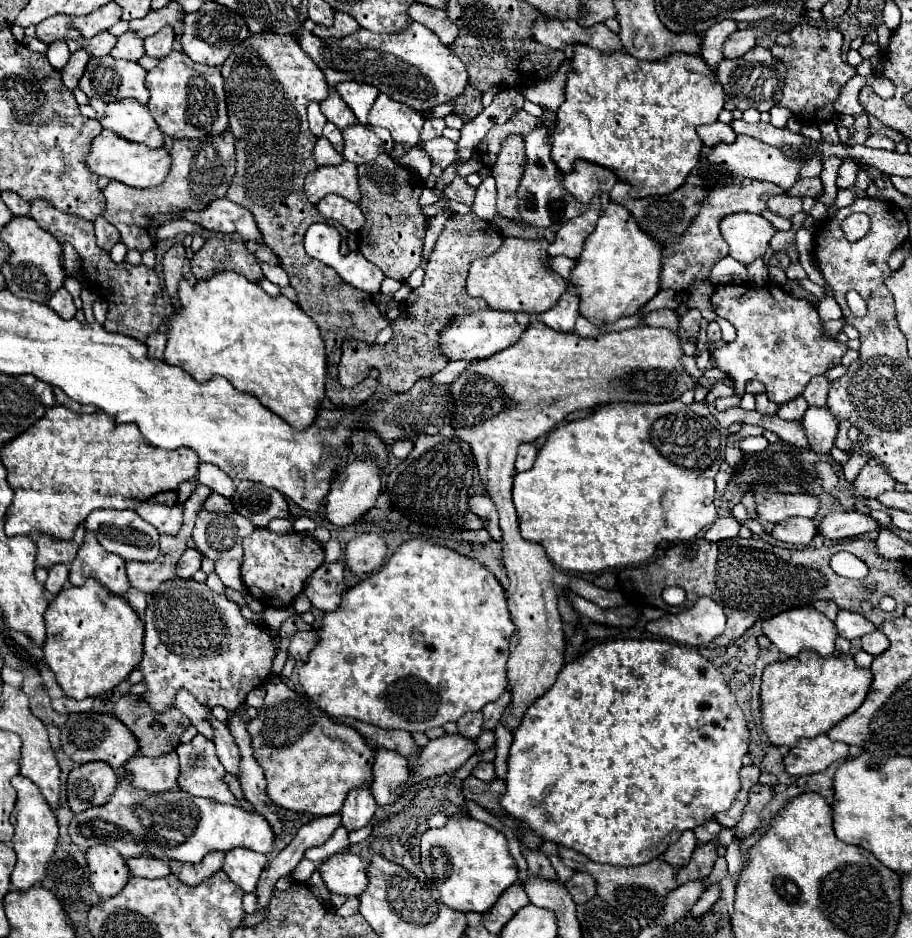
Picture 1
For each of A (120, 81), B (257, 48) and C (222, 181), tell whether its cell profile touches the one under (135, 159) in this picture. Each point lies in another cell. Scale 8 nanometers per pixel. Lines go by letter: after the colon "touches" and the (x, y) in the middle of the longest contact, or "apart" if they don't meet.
A: apart
B: apart
C: touches (149, 187)

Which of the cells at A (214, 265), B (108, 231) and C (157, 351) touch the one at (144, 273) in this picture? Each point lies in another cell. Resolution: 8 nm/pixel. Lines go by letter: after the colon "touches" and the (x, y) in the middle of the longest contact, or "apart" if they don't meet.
A: apart
B: touches (96, 240)
C: touches (152, 333)

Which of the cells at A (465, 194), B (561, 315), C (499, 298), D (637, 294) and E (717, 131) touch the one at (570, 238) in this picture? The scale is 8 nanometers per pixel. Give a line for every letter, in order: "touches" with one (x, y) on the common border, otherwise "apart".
A: apart
B: apart
C: touches (546, 251)
D: touches (587, 236)
E: apart

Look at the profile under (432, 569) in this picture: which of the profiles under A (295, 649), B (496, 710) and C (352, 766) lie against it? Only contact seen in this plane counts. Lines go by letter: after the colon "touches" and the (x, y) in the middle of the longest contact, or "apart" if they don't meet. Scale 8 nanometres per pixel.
A: touches (313, 648)
B: touches (494, 700)
C: touches (316, 704)

